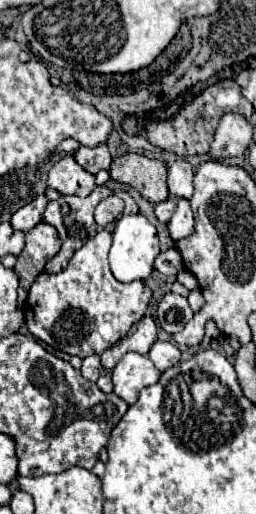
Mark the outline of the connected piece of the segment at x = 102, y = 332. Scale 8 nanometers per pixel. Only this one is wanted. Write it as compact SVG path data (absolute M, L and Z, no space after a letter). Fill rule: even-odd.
M103 230L75 252L69 268L59 274L41 272L35 278L23 306L27 328L35 338L63 354L85 358L89 354L103 354L129 332L133 322L143 318L151 290L141 280L131 284L117 282L107 262L109 248L111 234Z

